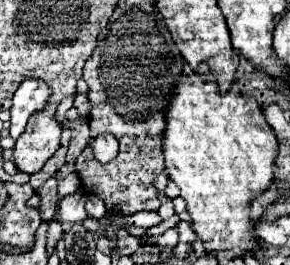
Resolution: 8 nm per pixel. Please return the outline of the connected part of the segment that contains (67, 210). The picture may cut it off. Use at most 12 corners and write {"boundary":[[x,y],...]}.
{"boundary":[[76,191],[62,201],[54,221],[84,221],[86,193]]}

